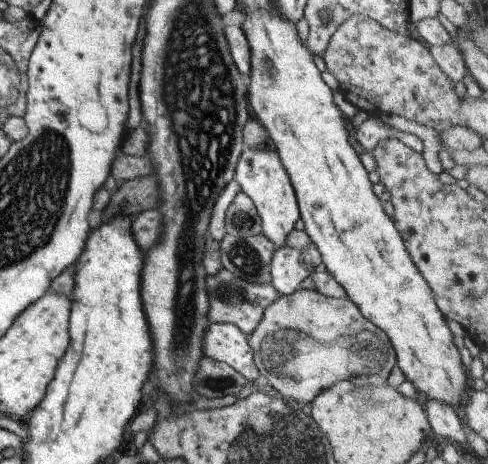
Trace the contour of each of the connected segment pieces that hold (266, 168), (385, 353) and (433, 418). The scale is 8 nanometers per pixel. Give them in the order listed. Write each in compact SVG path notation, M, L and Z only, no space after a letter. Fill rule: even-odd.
M245 146L233 175L239 190L251 199L257 211L262 226L261 234L276 248L286 245L286 234L293 229L295 221L300 217L293 185L279 160L275 150Z
M299 289L277 298L265 311L262 320L248 338L259 380L269 384L279 396L290 398L304 409L323 389L339 381L350 381L359 387L385 383L396 356L387 335L369 322L347 296L334 299L317 291Z
M425 401L422 406L432 435L437 434L441 438L450 439L453 442L457 442L459 446L467 448L468 442L458 417L458 411L453 410L445 403L437 401Z

